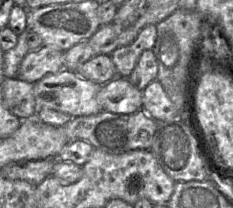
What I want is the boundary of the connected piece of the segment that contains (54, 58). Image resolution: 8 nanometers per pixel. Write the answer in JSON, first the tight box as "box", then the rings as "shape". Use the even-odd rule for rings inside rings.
{"box":[17,45,64,84],"shape":[[[47,45],[30,50],[20,63],[17,78],[34,84],[48,74],[61,71],[64,68],[64,52]]]}

